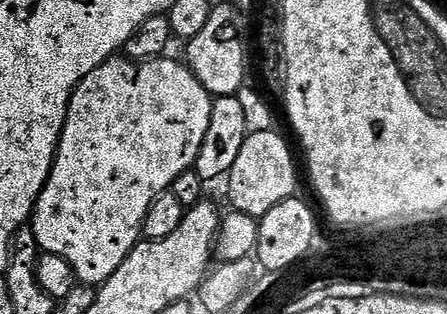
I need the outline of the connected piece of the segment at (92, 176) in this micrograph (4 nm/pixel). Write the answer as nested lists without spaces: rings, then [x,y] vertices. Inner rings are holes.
[[[113,58],[95,68],[90,74],[86,74],[86,78],[82,78],[82,82],[70,98],[66,122],[60,135],[60,145],[56,151],[56,161],[52,163],[52,173],[48,183],[44,185],[36,203],[36,209],[32,212],[30,227],[41,253],[49,252],[58,258],[66,258],[66,262],[70,262],[76,279],[81,285],[99,286],[106,283],[114,274],[114,270],[118,270],[118,266],[126,262],[130,250],[134,250],[134,246],[142,239],[146,210],[150,210],[154,198],[169,191],[175,180],[195,165],[198,154],[202,150],[202,142],[206,138],[206,130],[210,130],[213,97],[202,86],[202,82],[198,82],[198,78],[192,73],[187,63],[180,61],[179,64],[176,60],[168,59],[157,58],[137,62],[127,58]]]

